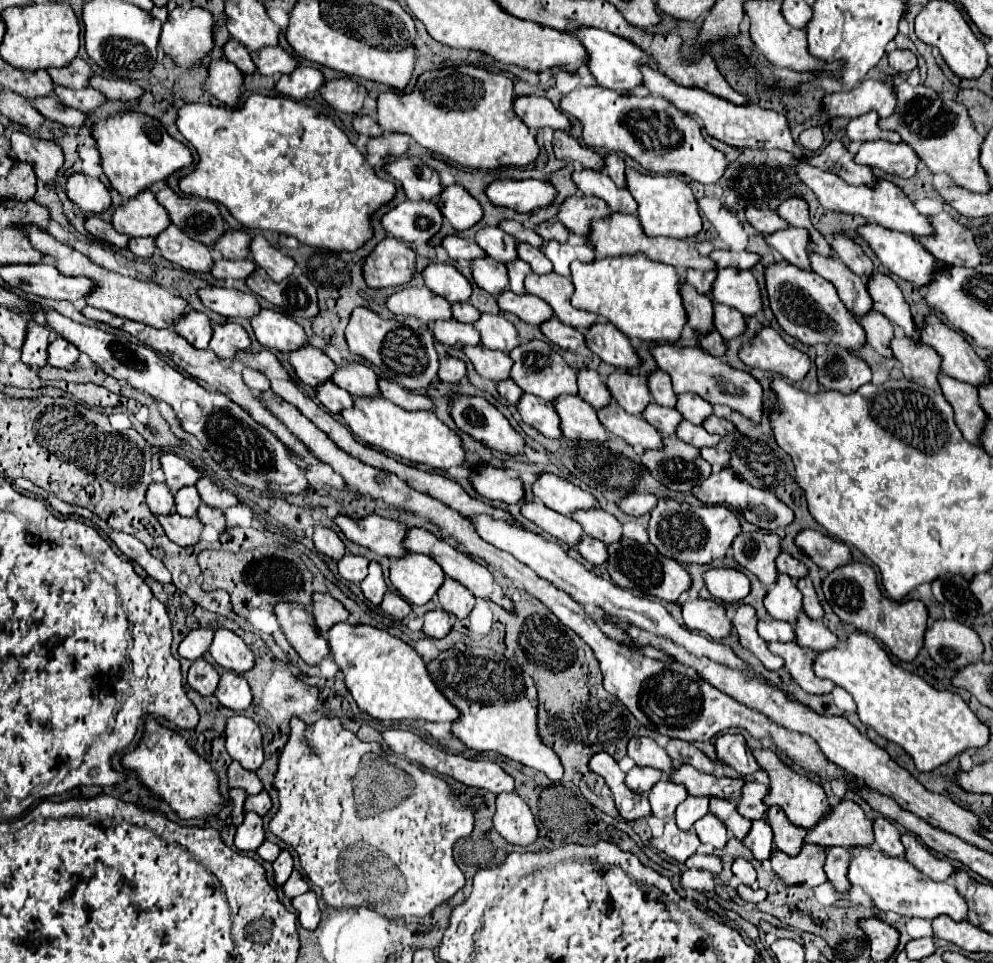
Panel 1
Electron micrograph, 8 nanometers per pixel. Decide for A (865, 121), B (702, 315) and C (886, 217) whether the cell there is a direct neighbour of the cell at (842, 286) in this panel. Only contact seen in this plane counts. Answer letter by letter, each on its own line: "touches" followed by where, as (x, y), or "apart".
A: apart
B: apart
C: apart

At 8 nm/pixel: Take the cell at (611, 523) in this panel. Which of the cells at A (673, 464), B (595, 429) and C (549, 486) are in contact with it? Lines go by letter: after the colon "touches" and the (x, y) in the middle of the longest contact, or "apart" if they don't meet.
A: apart
B: apart
C: touches (583, 509)

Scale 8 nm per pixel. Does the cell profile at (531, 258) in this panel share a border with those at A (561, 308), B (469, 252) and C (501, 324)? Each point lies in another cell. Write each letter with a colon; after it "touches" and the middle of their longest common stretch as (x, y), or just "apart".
A: touches (541, 273)
B: apart
C: apart

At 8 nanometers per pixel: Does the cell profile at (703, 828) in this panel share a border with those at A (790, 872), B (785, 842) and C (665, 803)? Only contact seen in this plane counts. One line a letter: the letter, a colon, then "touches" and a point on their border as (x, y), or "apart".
A: apart
B: apart
C: apart

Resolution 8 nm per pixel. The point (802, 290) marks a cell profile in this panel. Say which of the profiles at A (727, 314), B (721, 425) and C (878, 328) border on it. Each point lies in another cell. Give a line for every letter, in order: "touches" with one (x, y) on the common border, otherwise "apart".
A: apart
B: apart
C: touches (863, 329)

